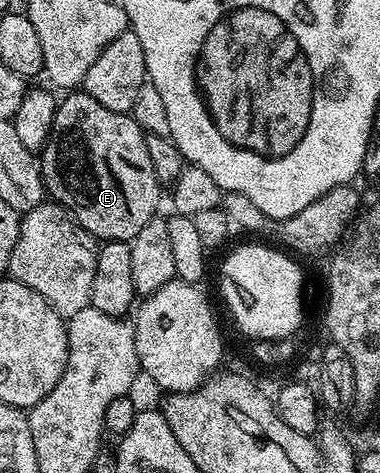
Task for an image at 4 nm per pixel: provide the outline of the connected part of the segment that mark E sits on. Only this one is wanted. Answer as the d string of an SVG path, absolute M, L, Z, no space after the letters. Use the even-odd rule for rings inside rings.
M71 92L64 98L67 99L56 105L51 134L37 158L39 172L43 175L43 189L54 201L66 206L71 217L89 231L92 238L103 242L131 242L141 228L156 217L155 205L161 193L149 160L147 135L130 113L113 112L105 108L105 104L97 104L93 96Z

